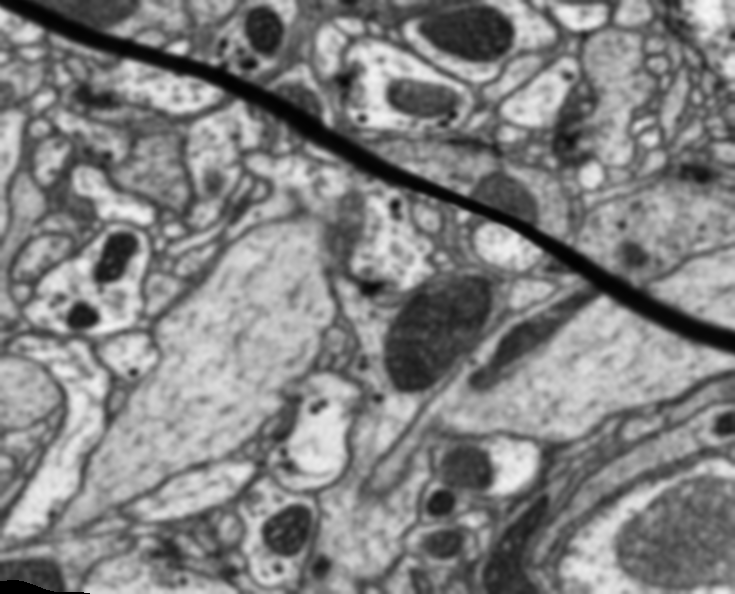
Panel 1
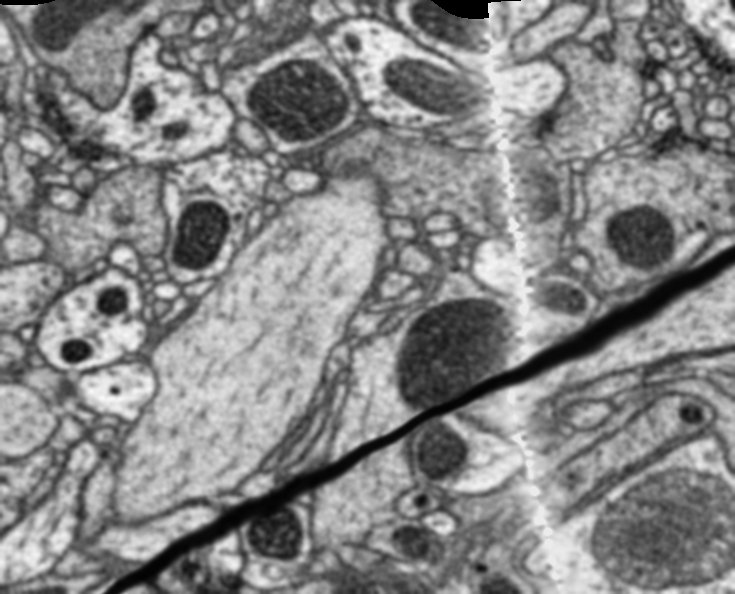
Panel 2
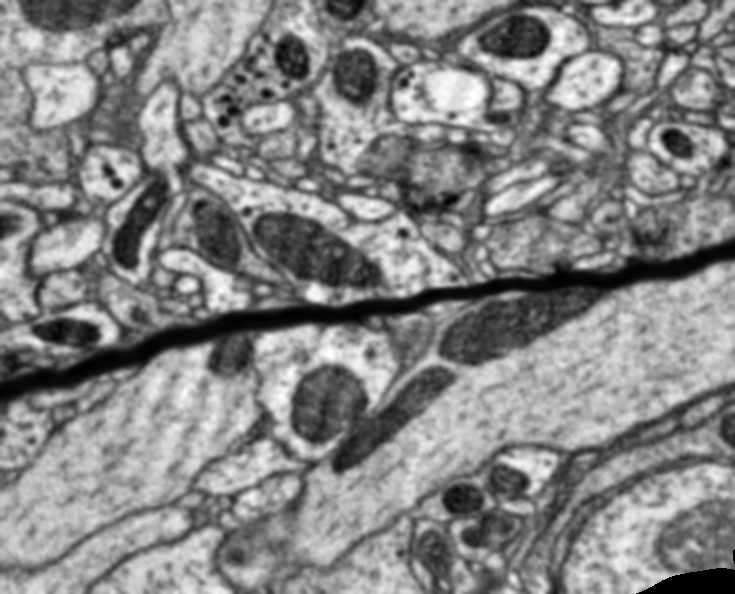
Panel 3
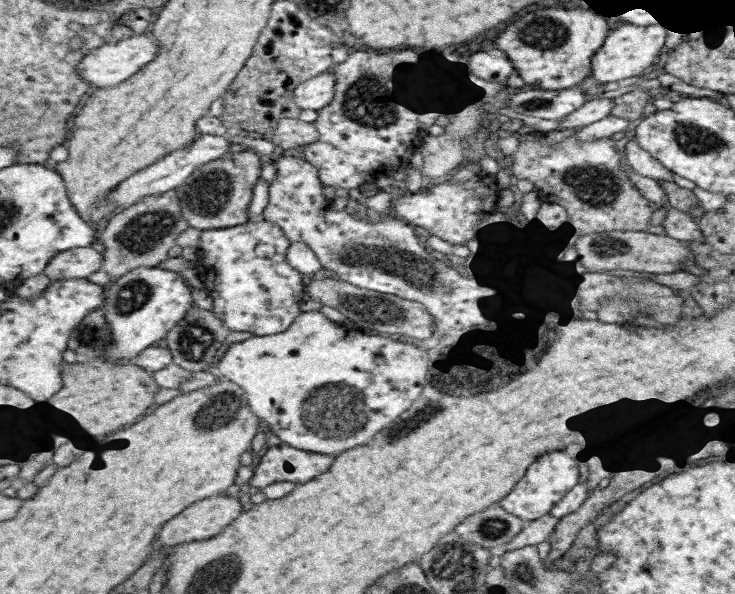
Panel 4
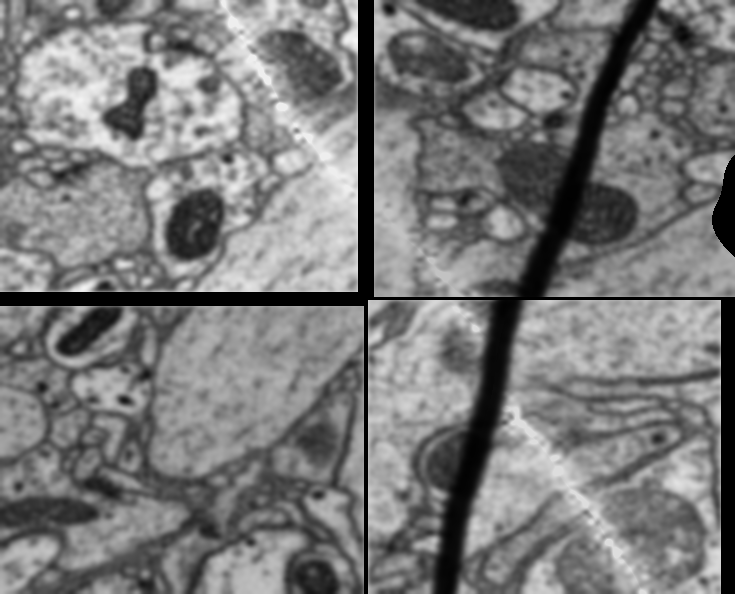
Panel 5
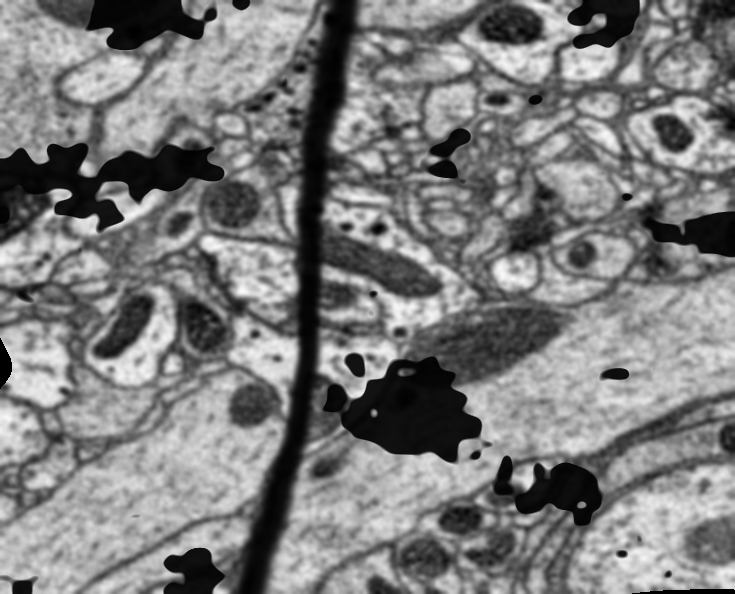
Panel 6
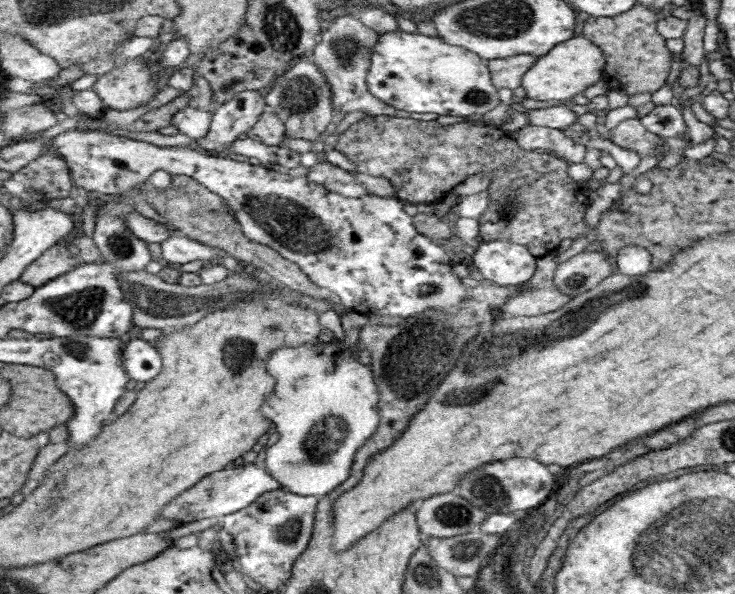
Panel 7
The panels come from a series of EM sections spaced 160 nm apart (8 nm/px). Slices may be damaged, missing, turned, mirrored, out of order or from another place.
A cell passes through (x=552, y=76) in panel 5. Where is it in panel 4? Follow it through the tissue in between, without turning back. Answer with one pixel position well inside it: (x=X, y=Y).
(x=632, y=48)

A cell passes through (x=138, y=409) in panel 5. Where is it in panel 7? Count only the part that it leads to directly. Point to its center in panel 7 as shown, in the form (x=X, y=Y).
(x=143, y=363)

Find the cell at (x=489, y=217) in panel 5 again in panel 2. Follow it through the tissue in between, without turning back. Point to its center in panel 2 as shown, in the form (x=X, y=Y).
(x=498, y=264)

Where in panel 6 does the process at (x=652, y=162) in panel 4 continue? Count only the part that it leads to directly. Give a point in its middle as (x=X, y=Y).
(x=600, y=133)

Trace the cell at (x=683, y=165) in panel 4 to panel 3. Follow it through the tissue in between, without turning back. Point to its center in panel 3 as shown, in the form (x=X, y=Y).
(x=694, y=149)

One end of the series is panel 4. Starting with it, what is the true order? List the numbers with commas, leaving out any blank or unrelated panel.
4, 6, 3, 7, 1, 2, 5

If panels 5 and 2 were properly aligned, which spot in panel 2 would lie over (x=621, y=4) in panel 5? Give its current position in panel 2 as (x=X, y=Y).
(x=600, y=3)

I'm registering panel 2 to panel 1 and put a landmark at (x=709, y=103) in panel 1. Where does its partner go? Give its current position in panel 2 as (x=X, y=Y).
(x=720, y=87)

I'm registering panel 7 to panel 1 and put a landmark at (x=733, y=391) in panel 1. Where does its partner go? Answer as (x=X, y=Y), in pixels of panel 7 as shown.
(x=722, y=415)

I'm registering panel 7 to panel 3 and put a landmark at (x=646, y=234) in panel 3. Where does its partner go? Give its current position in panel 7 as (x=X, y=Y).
(x=642, y=211)

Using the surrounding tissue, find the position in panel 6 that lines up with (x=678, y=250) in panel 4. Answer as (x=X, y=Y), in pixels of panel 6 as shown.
(x=666, y=247)

